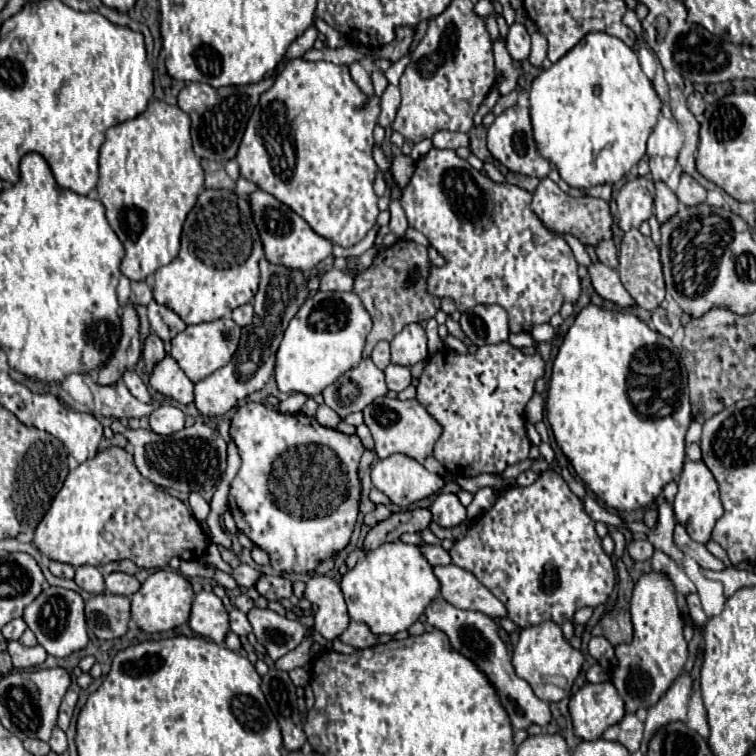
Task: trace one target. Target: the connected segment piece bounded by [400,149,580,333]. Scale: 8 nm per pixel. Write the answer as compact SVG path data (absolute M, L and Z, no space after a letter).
M430 149L428 155L422 157L422 159L416 163L416 171L414 171L410 183L404 187L402 199L400 199L402 209L404 209L406 217L408 217L408 225L414 227L414 229L418 229L420 233L424 233L426 239L430 241L430 245L432 245L434 249L438 249L438 253L448 261L448 263L442 265L442 267L431 267L426 291L428 291L430 295L450 297L450 299L456 303L456 309L458 309L460 313L466 311L466 309L470 309L470 307L474 307L474 305L478 305L478 303L486 303L486 305L488 305L488 303L498 303L500 307L506 309L506 313L508 313L508 317L510 317L510 333L522 333L522 331L524 331L524 333L530 333L534 325L548 323L550 317L560 311L560 307L562 307L564 301L576 303L578 297L580 297L580 279L578 279L578 273L576 273L576 271L578 271L578 263L576 263L576 259L574 259L574 255L572 255L572 249L570 249L570 245L568 245L558 233L552 233L552 231L548 231L548 229L542 225L542 221L532 213L530 201L532 201L532 195L530 195L528 191L524 191L524 189L520 189L520 187L516 187L516 185L510 185L510 183L494 183L488 175L480 175L480 171L476 171L466 159L458 157L456 151L452 151L452 149Z

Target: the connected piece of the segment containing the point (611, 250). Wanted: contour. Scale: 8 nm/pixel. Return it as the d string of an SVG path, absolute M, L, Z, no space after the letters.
M602 241L596 247L596 255L598 255L600 263L604 263L608 267L616 267L618 265L618 253L616 253L616 247L614 247L612 241Z

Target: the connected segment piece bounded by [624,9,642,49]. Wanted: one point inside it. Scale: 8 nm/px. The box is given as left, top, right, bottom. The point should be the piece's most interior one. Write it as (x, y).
(630, 19)

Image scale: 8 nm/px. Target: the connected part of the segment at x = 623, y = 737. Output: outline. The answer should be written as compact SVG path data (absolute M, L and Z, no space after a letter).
M626 713L622 717L622 721L618 721L616 725L608 727L604 731L604 739L608 741L618 741L622 743L630 753L638 751L640 741L642 741L642 733L644 733L644 723L634 715L634 713Z

